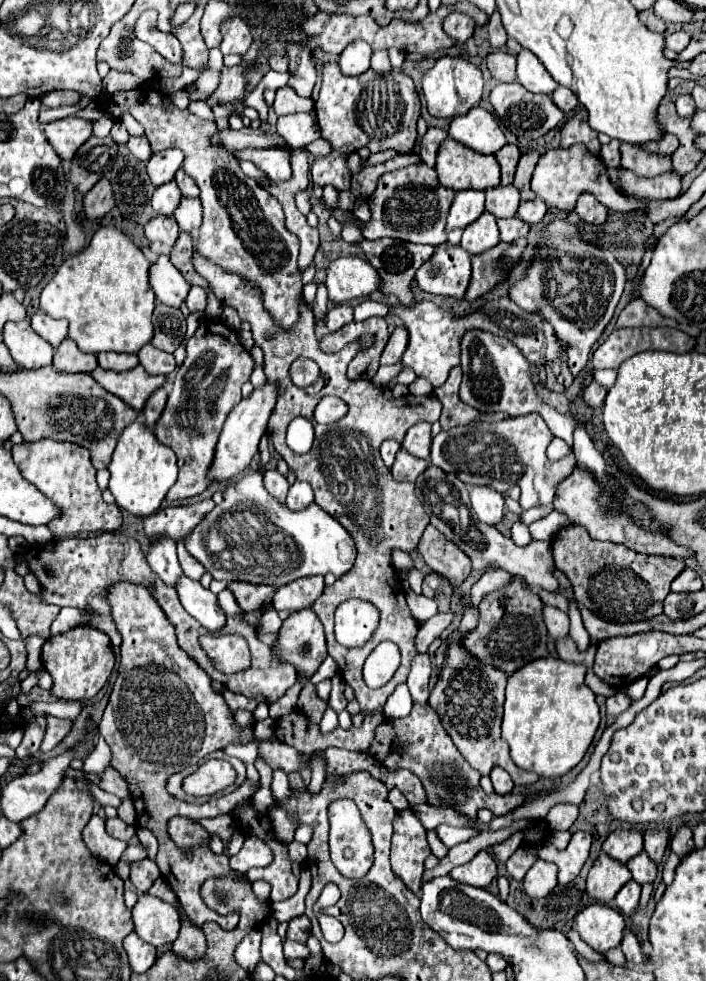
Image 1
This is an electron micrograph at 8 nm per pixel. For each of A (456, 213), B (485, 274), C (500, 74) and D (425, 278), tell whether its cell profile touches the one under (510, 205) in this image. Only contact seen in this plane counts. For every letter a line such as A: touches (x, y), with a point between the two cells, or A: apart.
A: touches (485, 200)
B: apart
C: apart
D: apart

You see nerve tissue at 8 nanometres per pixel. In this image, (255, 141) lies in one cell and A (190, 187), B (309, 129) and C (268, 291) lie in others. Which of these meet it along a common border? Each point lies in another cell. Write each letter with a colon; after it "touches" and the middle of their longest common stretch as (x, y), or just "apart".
A: apart
B: touches (284, 139)
C: touches (220, 143)

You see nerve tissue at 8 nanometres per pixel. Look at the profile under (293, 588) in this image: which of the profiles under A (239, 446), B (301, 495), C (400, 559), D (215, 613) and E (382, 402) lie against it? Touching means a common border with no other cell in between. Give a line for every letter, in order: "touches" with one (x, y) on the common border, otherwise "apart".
A: apart
B: apart
C: apart
D: apart
E: touches (318, 597)

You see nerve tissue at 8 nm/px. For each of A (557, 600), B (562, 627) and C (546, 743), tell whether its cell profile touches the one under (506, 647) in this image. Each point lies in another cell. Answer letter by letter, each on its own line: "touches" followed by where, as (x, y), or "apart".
A: touches (540, 598)
B: touches (544, 621)
C: touches (528, 663)

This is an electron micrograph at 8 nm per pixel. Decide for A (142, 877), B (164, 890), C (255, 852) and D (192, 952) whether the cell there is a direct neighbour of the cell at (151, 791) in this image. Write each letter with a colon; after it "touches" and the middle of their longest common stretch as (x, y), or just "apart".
A: touches (158, 867)
B: touches (170, 887)
C: touches (230, 867)
D: touches (191, 920)

